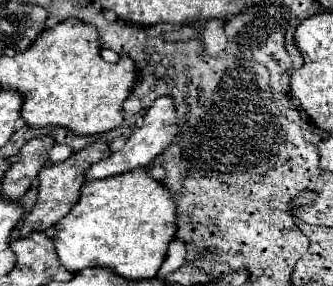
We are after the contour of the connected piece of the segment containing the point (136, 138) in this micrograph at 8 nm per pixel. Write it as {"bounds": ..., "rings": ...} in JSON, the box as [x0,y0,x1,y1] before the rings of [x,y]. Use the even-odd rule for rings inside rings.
{"bounds":[85,96,177,180],"rings":[[[163,96],[159,100],[155,100],[151,104],[151,108],[145,110],[143,114],[143,120],[141,120],[141,126],[135,126],[135,130],[131,132],[127,144],[123,146],[123,150],[111,154],[109,158],[105,158],[103,162],[97,162],[93,164],[91,168],[85,170],[85,180],[103,180],[103,178],[111,178],[111,176],[117,176],[117,174],[125,174],[129,170],[135,170],[135,168],[147,168],[151,164],[151,160],[161,154],[173,140],[173,136],[177,134],[177,114],[175,114],[175,106],[173,106],[173,100]]]}

